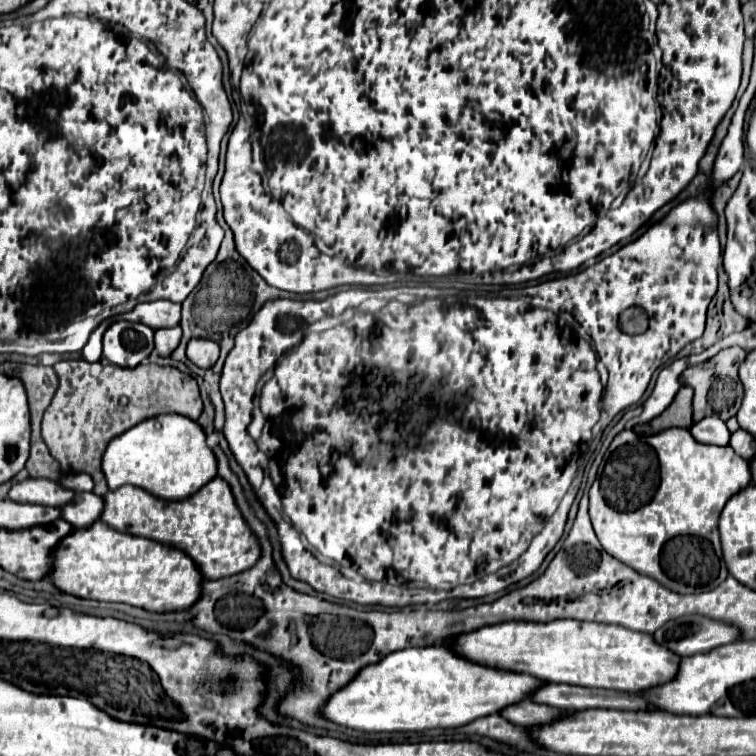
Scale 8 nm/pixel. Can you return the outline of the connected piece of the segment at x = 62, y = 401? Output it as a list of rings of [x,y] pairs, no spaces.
[[[62,360],[52,368],[60,384],[52,404],[44,412],[42,438],[50,454],[58,460],[62,474],[90,474],[94,480],[94,494],[98,496],[108,492],[106,478],[100,470],[100,460],[112,438],[142,420],[160,414],[180,414],[190,420],[198,420],[202,414],[202,400],[196,380],[172,366],[140,364],[126,370],[104,360],[94,364],[86,360]]]

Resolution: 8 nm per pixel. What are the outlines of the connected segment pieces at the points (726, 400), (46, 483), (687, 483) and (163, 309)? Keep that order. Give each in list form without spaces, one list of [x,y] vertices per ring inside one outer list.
[[[732,346],[728,350],[718,352],[712,360],[690,366],[682,372],[680,384],[688,384],[694,388],[694,422],[706,418],[706,416],[720,416],[724,422],[736,416],[740,402],[742,402],[742,384],[738,378],[738,366],[746,358],[746,352],[738,346]]]
[[[26,478],[20,484],[14,484],[8,492],[8,498],[14,502],[30,502],[40,506],[62,506],[74,498],[72,490],[66,490],[52,480],[44,478]]]
[[[670,428],[670,430],[664,430],[664,432],[658,432],[654,436],[648,436],[648,438],[640,438],[636,436],[632,430],[624,430],[620,432],[608,452],[606,452],[606,466],[602,470],[602,474],[596,478],[592,490],[590,490],[590,518],[592,518],[592,524],[594,524],[594,532],[602,544],[602,548],[618,558],[620,562],[628,564],[630,568],[634,568],[636,572],[640,574],[646,574],[654,580],[658,580],[662,586],[674,590],[674,592],[680,592],[680,594],[698,594],[698,592],[708,592],[708,590],[714,590],[716,586],[720,586],[726,578],[728,578],[728,570],[724,566],[724,560],[722,560],[722,552],[720,552],[720,536],[718,536],[718,516],[724,508],[724,504],[734,496],[738,494],[740,490],[744,490],[748,484],[750,484],[750,468],[748,468],[748,462],[744,458],[740,458],[730,446],[708,446],[708,444],[700,444],[692,438],[690,430],[682,430],[682,428]]]
[[[168,300],[142,302],[132,312],[126,312],[122,316],[126,316],[130,322],[142,322],[152,330],[172,328],[180,324],[180,304],[170,304]]]

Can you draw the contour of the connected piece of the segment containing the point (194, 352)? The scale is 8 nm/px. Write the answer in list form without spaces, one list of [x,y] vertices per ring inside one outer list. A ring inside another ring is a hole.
[[[194,338],[194,340],[190,340],[190,344],[186,348],[188,360],[204,370],[212,368],[216,364],[218,354],[220,354],[218,344],[214,344],[212,340],[206,340],[206,338]]]

